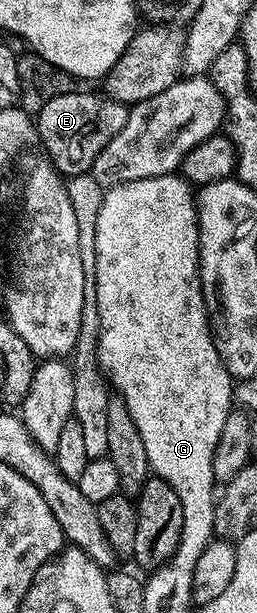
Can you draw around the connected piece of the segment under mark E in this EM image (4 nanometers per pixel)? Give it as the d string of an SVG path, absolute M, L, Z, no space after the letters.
M74 88L66 96L45 98L39 105L40 111L34 114L34 134L40 137L43 153L61 176L89 173L98 152L122 132L122 124L126 124L129 112L129 107L103 92L87 94L80 88Z

